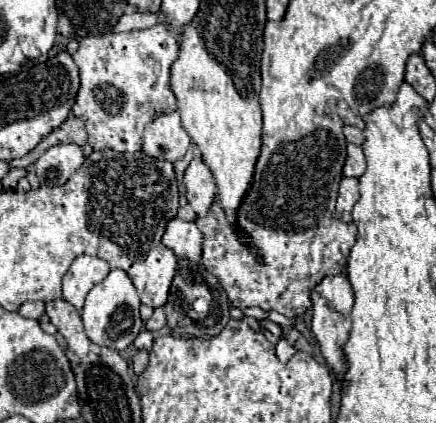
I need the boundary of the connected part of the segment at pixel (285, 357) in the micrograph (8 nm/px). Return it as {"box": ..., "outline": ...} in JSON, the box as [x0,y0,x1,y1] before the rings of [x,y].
{"box":[277,339,295,363],"outline":[[[281,339],[281,341],[277,343],[277,357],[279,357],[283,363],[287,363],[287,361],[293,357],[293,353],[295,353],[295,349],[293,349],[293,345],[291,345],[289,341]]]}

